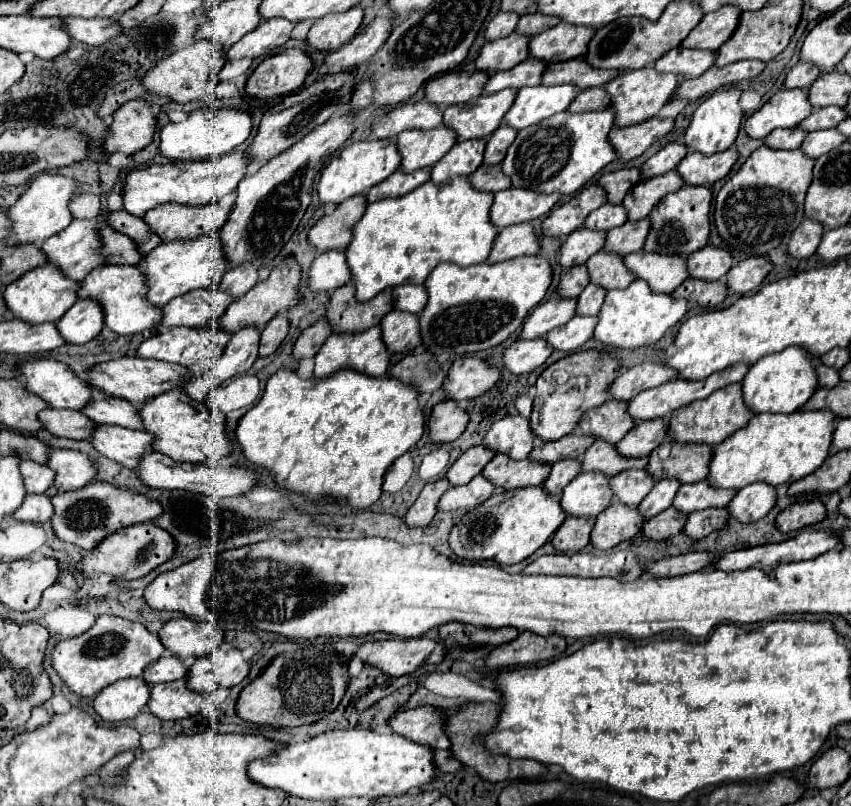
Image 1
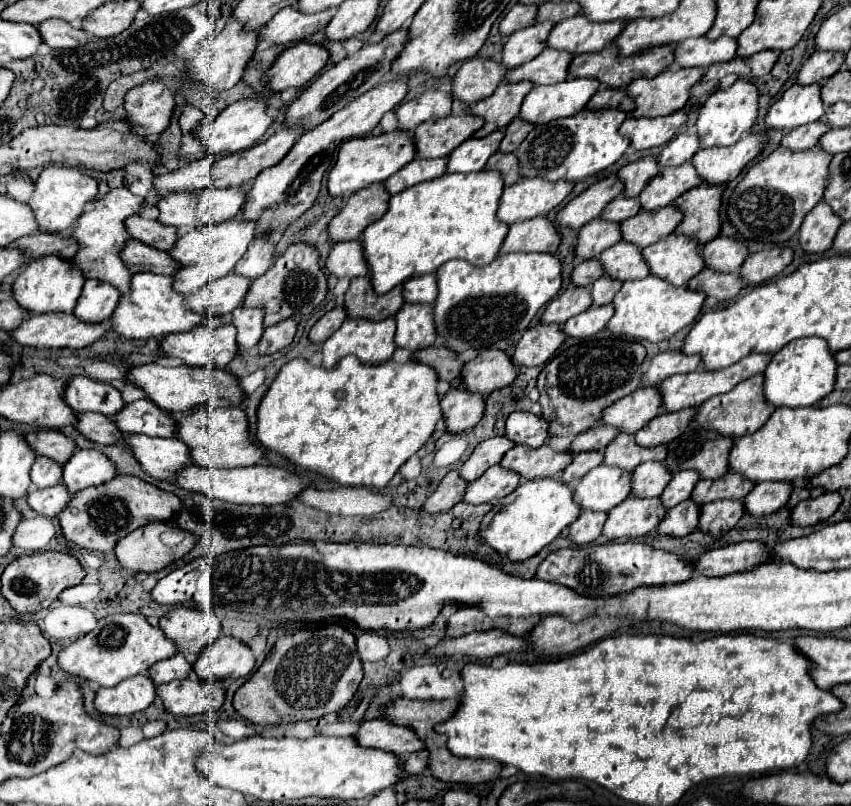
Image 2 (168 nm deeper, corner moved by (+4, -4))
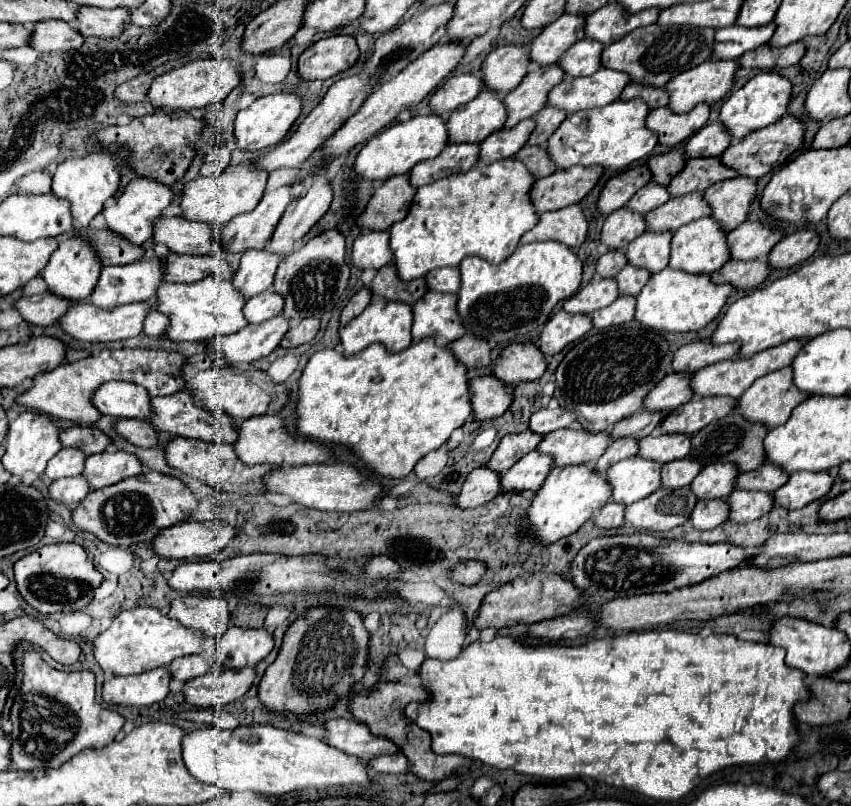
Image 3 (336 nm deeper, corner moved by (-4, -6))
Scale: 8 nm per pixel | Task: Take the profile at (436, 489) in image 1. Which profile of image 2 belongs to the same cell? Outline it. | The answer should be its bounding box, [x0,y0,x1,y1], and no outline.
[423,469,467,513]

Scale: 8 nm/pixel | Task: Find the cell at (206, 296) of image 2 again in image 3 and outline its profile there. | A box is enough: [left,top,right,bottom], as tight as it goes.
[233,251,281,301]

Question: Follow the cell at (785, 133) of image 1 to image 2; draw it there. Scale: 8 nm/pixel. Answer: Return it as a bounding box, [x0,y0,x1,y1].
[781,121,831,151]

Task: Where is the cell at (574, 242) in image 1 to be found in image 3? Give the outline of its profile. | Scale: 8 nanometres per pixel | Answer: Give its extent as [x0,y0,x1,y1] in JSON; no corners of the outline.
[601,209,645,249]

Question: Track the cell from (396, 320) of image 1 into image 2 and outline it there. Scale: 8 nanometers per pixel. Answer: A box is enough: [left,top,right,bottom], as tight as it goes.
[395,303,435,351]

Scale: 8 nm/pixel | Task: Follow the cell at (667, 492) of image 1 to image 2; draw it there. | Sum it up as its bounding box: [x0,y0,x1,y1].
[661,471,701,509]

